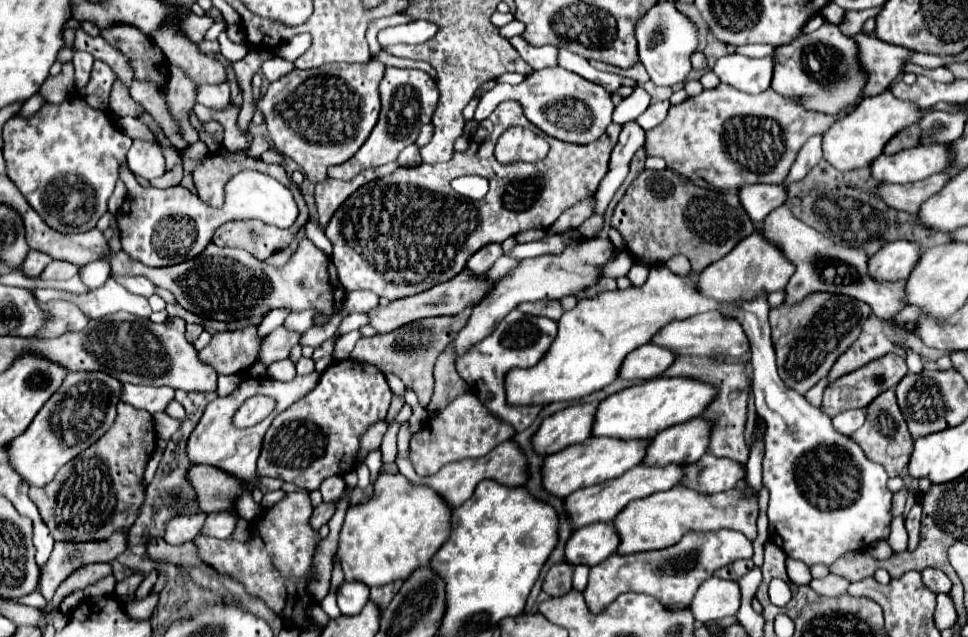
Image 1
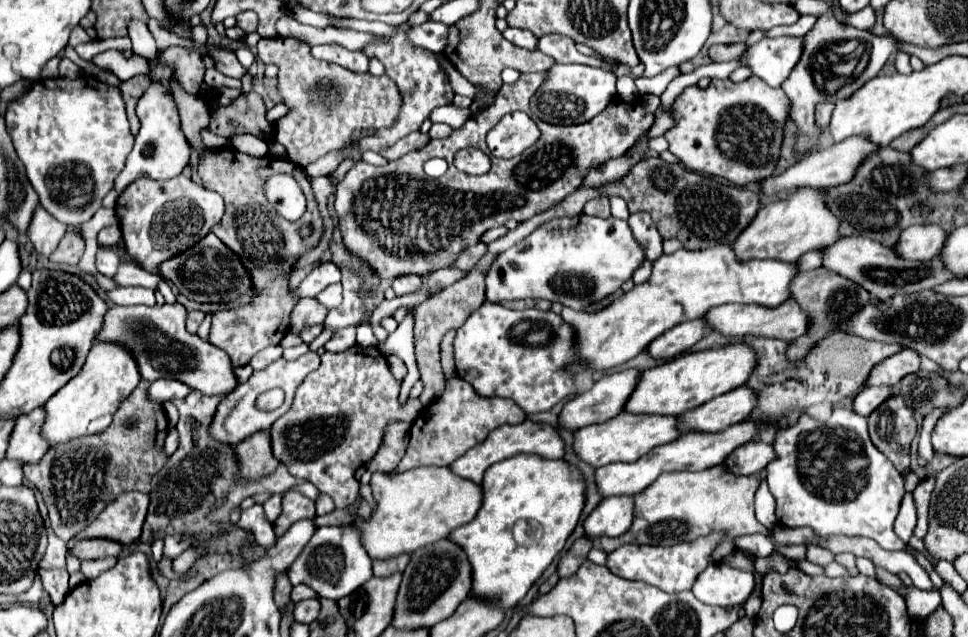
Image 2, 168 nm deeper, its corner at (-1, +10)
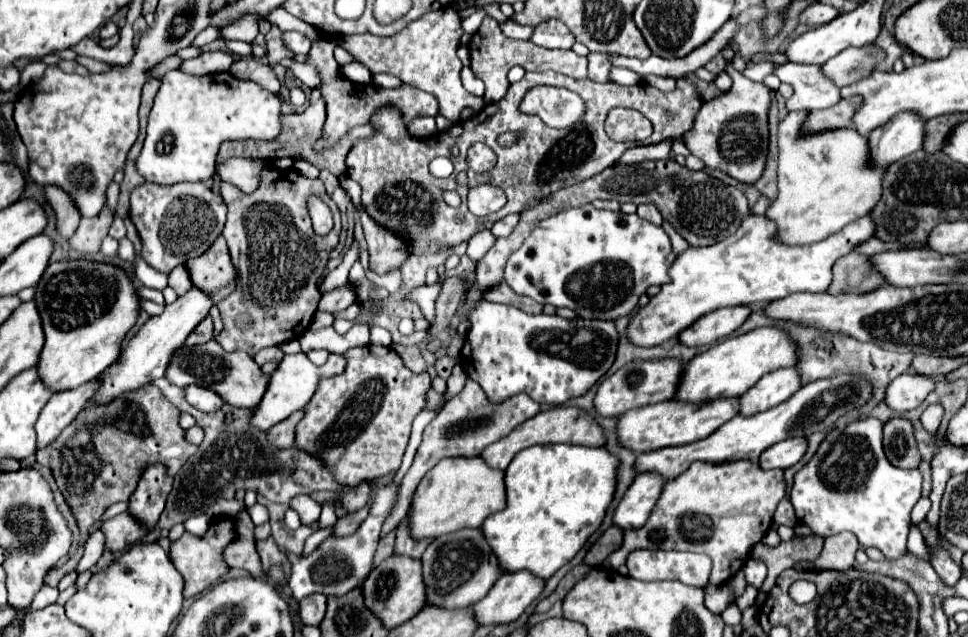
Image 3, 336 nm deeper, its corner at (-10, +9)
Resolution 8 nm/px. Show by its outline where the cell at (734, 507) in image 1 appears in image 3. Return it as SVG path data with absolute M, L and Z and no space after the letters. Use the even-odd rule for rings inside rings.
M696 461L688 467L688 471L664 485L646 525L626 531L622 547L610 553L602 565L618 569L626 563L626 555L634 549L694 551L710 555L710 583L726 583L744 567L752 545L762 541L768 533L772 515L784 493L786 485L782 471L764 471L754 461L720 465Z

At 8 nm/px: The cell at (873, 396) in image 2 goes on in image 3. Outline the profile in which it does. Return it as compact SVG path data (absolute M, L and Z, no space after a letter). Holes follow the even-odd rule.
M902 373L900 377L896 377L896 381L892 381L892 385L888 385L884 403L896 413L904 413L918 407L932 389L934 383L928 377Z

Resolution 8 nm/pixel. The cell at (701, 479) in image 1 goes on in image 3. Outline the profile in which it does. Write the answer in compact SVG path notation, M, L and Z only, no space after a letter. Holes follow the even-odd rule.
M794 437L794 439L780 441L780 443L768 447L760 455L758 465L762 469L786 469L786 467L792 467L794 463L798 463L804 453L806 453L806 439Z

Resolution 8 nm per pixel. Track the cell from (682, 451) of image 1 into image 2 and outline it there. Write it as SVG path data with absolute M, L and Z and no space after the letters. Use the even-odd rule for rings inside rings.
M739 386L715 400L695 408L695 412L687 412L687 416L679 416L679 430L683 434L695 432L719 432L729 428L731 424L739 424L747 418L757 404L757 390L749 386Z

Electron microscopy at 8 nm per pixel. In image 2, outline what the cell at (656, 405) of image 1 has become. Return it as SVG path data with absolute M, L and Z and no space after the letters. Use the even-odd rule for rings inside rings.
M727 344L719 348L681 354L661 366L641 372L635 392L631 394L625 410L633 414L669 414L681 416L749 380L757 366L755 350L745 344Z

